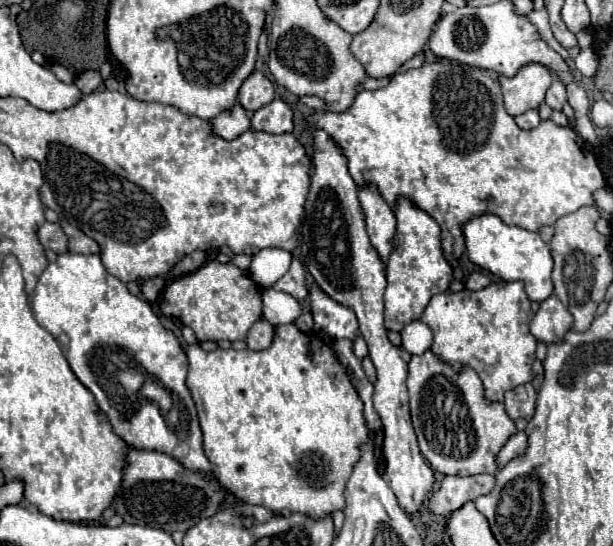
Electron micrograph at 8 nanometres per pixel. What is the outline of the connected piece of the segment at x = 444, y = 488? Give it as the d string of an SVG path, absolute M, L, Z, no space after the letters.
M478 474L478 476L446 476L440 488L430 496L430 512L448 516L458 510L464 502L476 500L482 494L488 494L494 486L494 476Z

